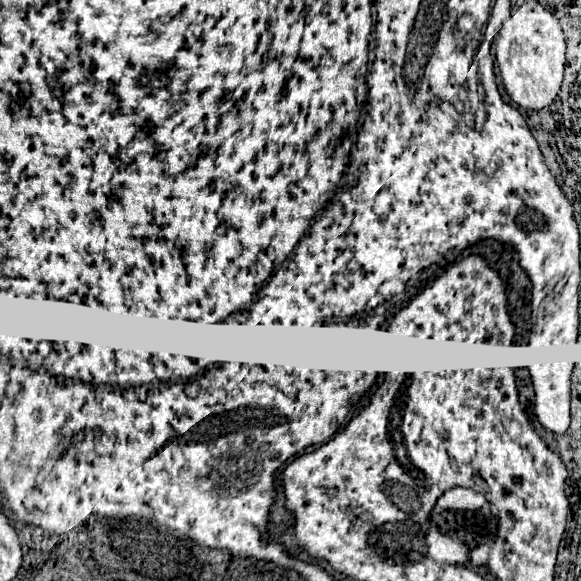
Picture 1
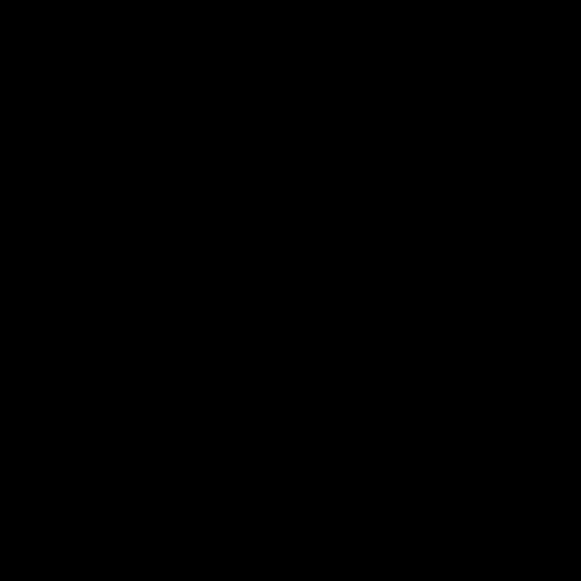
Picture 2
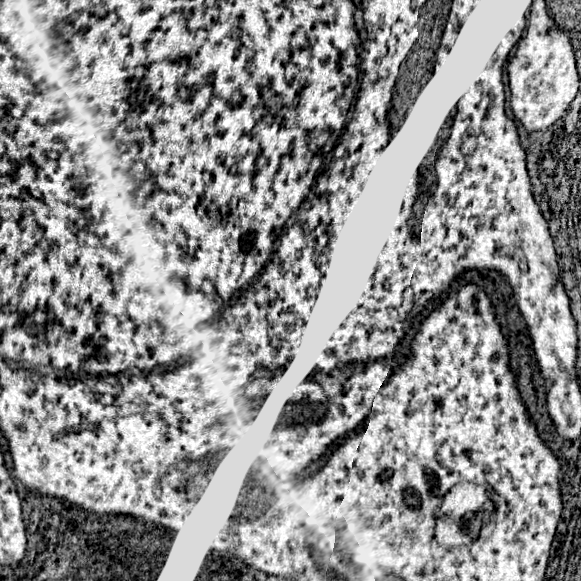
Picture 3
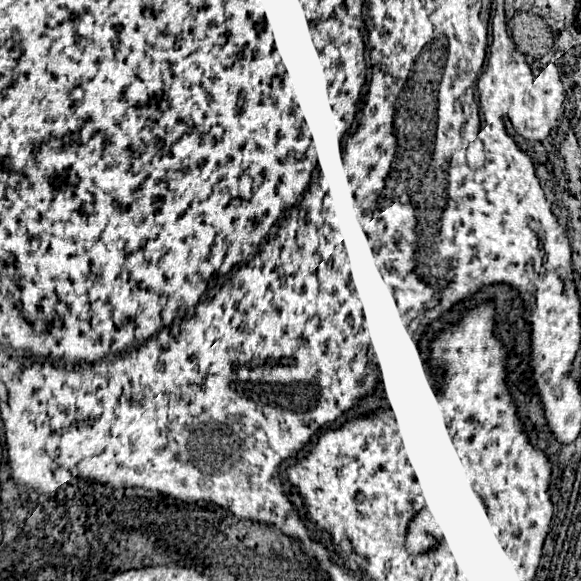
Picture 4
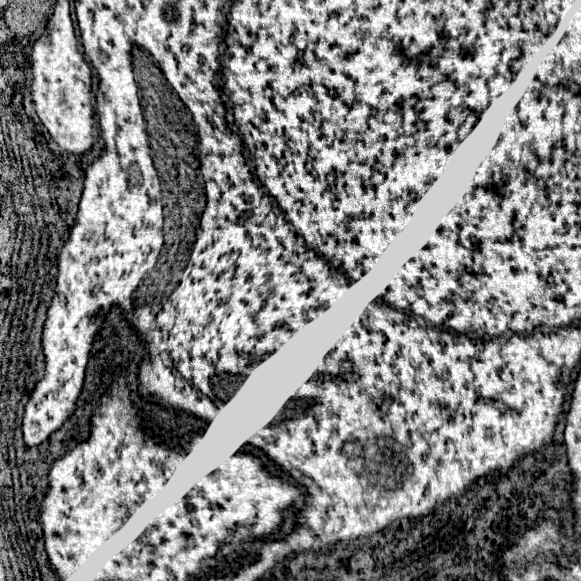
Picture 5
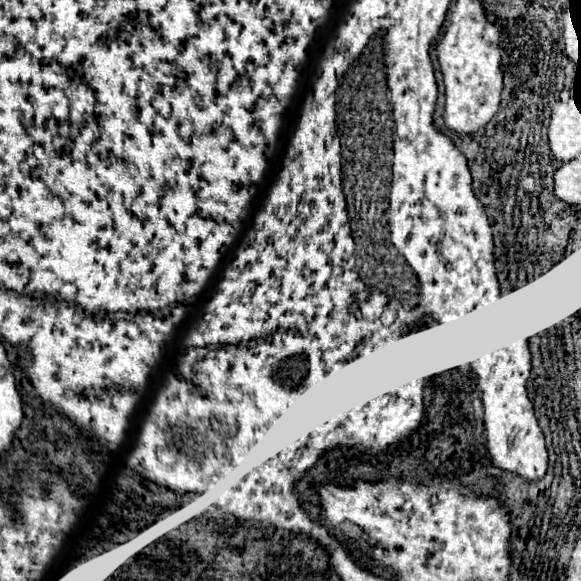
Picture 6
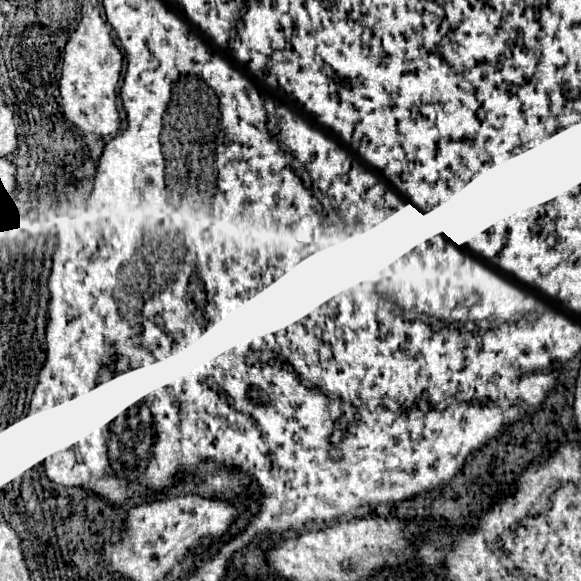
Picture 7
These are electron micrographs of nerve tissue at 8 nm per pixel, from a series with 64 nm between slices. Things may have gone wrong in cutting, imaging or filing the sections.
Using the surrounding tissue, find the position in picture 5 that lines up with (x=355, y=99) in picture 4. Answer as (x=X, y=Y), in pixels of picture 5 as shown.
(x=226, y=108)

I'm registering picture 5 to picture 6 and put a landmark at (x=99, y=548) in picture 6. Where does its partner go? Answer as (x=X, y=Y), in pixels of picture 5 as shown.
(x=464, y=574)

